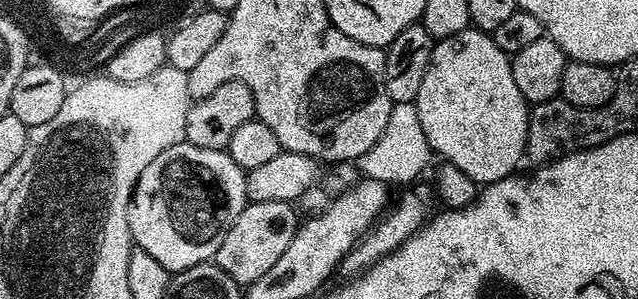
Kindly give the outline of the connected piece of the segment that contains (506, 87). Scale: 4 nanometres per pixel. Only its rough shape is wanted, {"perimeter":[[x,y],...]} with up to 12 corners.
{"perimeter":[[469,25],[433,46],[426,141],[477,185],[525,158],[511,58]]}

